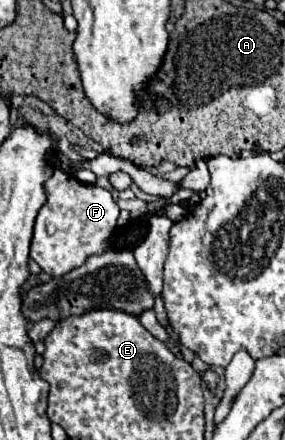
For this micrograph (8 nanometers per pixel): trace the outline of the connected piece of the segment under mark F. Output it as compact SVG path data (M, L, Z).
M54 169L52 177L44 183L44 191L46 203L38 211L30 243L30 257L42 267L44 273L50 277L64 275L66 271L82 265L90 255L108 251L108 241L120 213L108 189L84 185L76 177Z

